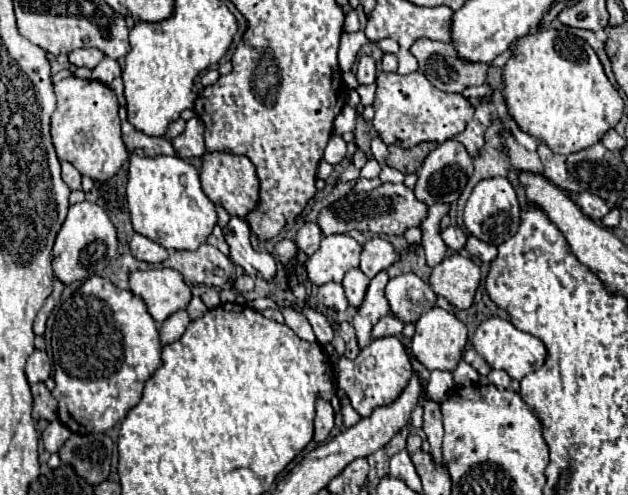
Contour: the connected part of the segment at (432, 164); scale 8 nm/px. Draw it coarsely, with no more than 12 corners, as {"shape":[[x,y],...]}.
{"shape":[[456,140],[426,156],[414,194],[426,206],[452,204],[472,170]]}

